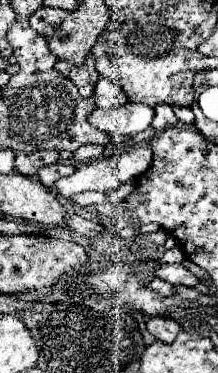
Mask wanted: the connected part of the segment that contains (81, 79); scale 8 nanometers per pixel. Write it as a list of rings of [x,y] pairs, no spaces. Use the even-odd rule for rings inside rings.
[[[89,55],[83,65],[71,65],[69,61],[59,59],[57,65],[55,65],[55,69],[75,83],[75,87],[81,93],[81,97],[91,97],[93,95],[95,83],[99,79],[99,73],[95,69],[95,57],[93,55]]]

